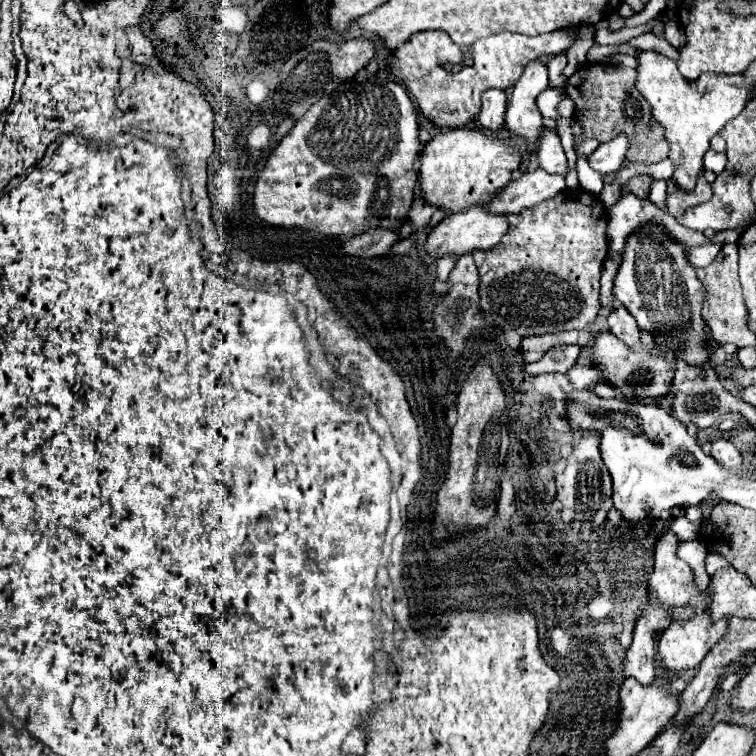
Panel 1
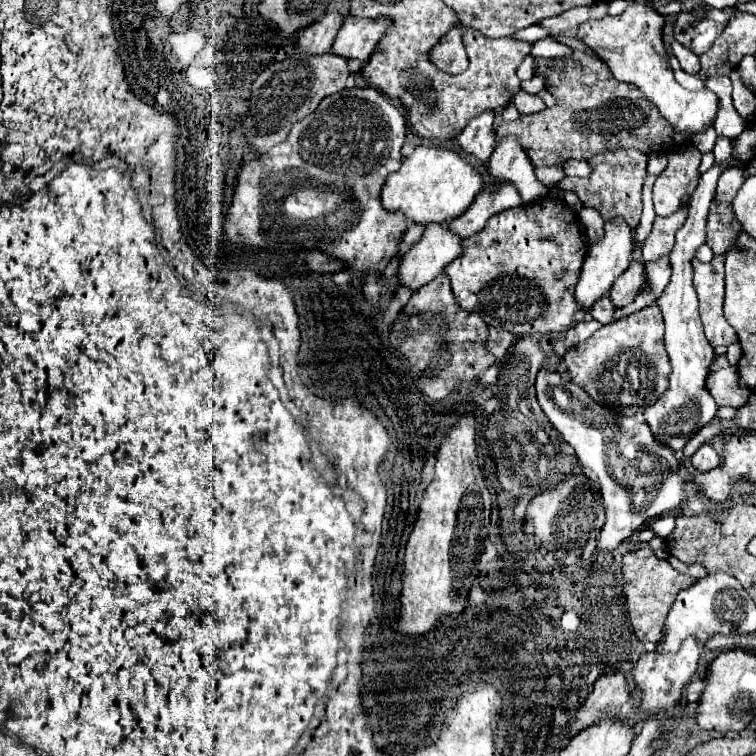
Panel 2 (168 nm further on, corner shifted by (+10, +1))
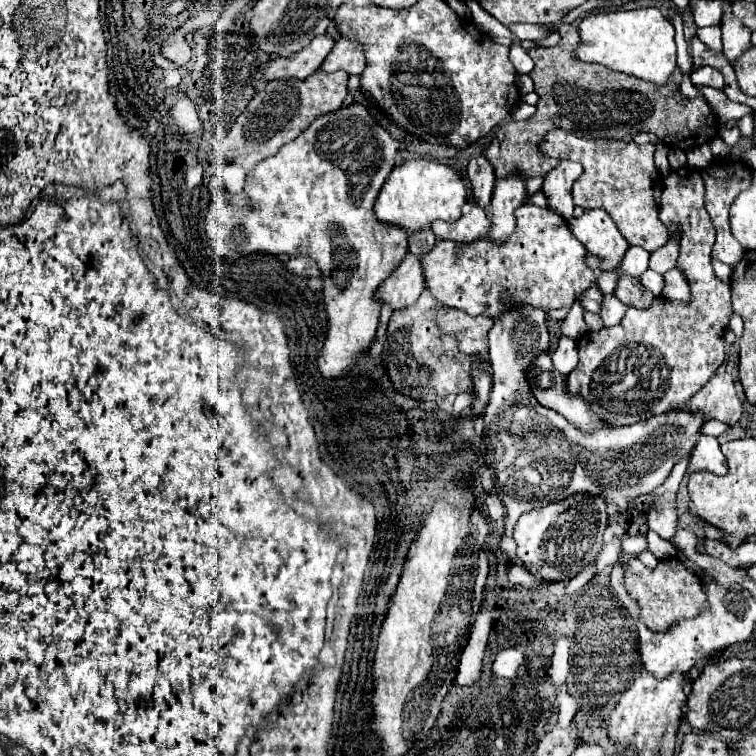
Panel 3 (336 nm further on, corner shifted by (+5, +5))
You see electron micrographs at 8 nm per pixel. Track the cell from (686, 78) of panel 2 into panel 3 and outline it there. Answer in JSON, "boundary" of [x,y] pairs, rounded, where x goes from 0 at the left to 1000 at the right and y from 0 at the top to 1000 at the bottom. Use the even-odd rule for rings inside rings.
{"boundary":[[[930,114],[919,115],[930,122],[930,127],[935,130],[935,135],[940,138],[943,148],[948,151],[951,161],[956,161],[956,164],[964,161],[964,159],[978,159],[978,156],[983,156],[985,151],[996,151],[996,148],[999,148],[999,146],[996,146],[993,140],[988,140],[988,138],[967,135],[967,132],[959,127],[959,122],[954,122],[954,119],[930,116]]]}

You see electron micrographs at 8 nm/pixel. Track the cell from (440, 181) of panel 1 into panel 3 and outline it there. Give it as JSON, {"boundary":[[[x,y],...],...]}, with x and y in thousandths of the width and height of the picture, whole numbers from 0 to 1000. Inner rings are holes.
{"boundary":[[[549,209],[536,212],[530,220],[520,222],[517,233],[509,238],[496,267],[496,288],[507,296],[522,296],[544,310],[570,299],[575,291],[602,294],[610,286],[610,275],[615,267],[615,241],[599,222],[578,212]]]}

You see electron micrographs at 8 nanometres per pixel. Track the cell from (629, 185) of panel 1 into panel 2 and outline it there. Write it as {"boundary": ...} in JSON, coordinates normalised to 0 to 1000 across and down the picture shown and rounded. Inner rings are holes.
{"boundary":[[[815,198],[815,201],[799,201],[791,206],[783,206],[780,220],[783,230],[778,235],[746,235],[741,238],[743,251],[759,251],[772,272],[788,275],[799,291],[823,286],[836,302],[844,299],[847,283],[849,283],[849,246],[854,235],[854,214],[857,206],[841,198]]]}

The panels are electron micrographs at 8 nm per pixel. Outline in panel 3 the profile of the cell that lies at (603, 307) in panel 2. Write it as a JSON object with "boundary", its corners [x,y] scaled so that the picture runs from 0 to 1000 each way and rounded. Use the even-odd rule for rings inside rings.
{"boundary":[[[782,378],[771,389],[766,389],[763,397],[771,402],[771,410],[776,410],[776,413],[792,413],[795,410],[795,399],[798,399],[798,389],[792,386],[790,378]]]}

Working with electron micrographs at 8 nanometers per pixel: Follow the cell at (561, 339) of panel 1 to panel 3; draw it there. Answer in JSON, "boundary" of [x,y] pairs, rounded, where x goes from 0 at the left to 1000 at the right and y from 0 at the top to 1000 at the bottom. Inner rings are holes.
{"boundary":[[[581,405],[578,429],[583,439],[602,444],[607,463],[612,468],[644,468],[644,439],[649,434],[649,421],[644,418],[618,418],[612,410]]]}

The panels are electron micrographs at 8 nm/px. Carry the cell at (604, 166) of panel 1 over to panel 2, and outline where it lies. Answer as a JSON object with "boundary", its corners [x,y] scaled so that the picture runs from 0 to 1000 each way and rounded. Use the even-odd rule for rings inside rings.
{"boundary":[[[749,212],[746,228],[749,233],[780,233],[783,222],[778,212]]]}

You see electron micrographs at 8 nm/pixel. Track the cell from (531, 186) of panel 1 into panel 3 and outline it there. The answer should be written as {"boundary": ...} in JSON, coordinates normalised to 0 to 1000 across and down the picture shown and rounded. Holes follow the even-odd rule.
{"boundary":[[[618,267],[604,294],[594,296],[578,291],[575,296],[570,296],[570,304],[578,317],[599,317],[599,320],[620,323],[634,315],[644,315],[649,304],[649,294],[647,294],[647,283],[636,272]]]}

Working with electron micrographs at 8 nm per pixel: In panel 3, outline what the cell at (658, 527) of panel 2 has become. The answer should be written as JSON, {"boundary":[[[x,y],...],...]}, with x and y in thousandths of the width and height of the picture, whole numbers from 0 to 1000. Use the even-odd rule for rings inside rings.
{"boundary":[[[827,709],[827,712],[821,712],[821,735],[824,733],[832,733],[832,735],[840,735],[840,733],[845,733],[848,728],[853,728],[853,709],[840,709],[840,712],[835,712],[835,709]]]}

